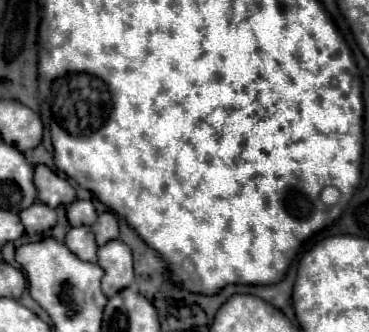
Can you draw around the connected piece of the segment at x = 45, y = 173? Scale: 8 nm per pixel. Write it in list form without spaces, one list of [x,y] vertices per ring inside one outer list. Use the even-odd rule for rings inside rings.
[[[36,166],[34,184],[38,190],[38,200],[50,208],[72,204],[76,200],[76,190],[70,186],[70,182],[56,176],[48,166]]]

